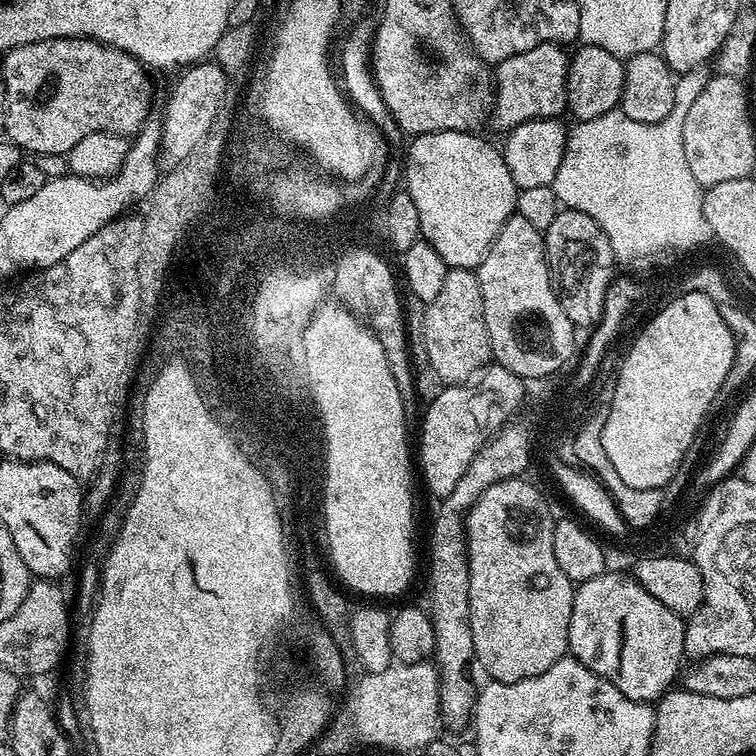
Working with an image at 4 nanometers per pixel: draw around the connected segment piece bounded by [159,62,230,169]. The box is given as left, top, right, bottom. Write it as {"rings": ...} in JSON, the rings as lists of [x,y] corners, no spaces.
{"rings":[[[215,62],[193,64],[185,67],[177,76],[180,77],[177,78],[176,85],[172,88],[172,97],[164,108],[164,120],[162,119],[160,129],[159,163],[165,169],[173,168],[185,157],[188,149],[197,144],[205,128],[208,128],[213,121],[218,102],[222,102],[223,96],[230,89],[229,76]]]}

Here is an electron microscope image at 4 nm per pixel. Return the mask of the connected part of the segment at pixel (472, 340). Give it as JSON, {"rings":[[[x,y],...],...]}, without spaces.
{"rings":[[[449,268],[442,291],[423,311],[424,352],[437,378],[444,380],[440,382],[445,385],[471,381],[492,360],[492,347],[482,310],[482,286],[475,271],[471,268]]]}

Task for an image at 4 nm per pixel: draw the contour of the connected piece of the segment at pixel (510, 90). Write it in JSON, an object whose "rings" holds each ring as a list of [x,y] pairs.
{"rings":[[[543,44],[495,65],[491,126],[511,130],[531,120],[563,117],[568,108],[569,59],[570,52],[565,45]]]}

